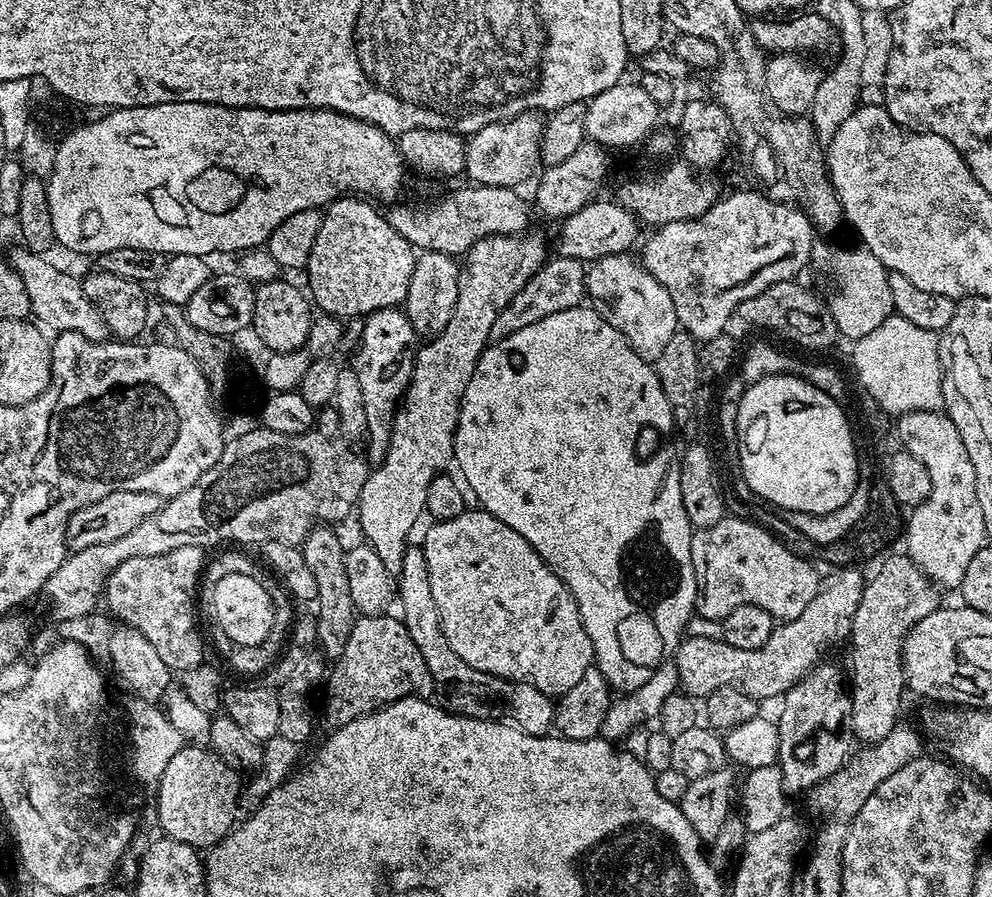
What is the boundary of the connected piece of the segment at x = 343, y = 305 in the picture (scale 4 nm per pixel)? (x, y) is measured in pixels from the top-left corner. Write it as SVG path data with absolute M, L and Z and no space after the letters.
M349 194L323 209L322 230L318 230L306 269L307 291L321 313L363 318L383 308L403 305L408 296L417 249L394 230L383 211L368 204L367 199Z

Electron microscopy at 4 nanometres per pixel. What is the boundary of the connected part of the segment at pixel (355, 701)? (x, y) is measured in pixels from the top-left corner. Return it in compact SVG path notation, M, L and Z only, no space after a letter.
M361 615L350 630L350 638L346 638L346 650L331 665L330 675L327 677L328 697L322 700L322 716L328 719L329 729L335 730L354 722L371 712L377 712L388 704L394 703L407 696L424 694L427 688L433 687L430 670L426 670L426 662L422 662L422 653L418 646L414 646L414 638L410 638L410 630L406 630L403 619L383 616Z

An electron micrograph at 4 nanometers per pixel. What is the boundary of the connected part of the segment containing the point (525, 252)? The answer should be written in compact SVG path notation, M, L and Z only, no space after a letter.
M529 230L518 236L487 236L482 242L476 242L470 251L465 252L460 264L458 278L458 302L454 302L454 314L450 314L450 322L446 322L446 330L427 342L419 345L412 377L404 399L396 409L396 419L392 421L392 438L388 443L388 453L369 471L368 481L362 486L362 494L354 509L360 515L360 528L364 531L363 539L382 558L382 568L390 575L399 577L402 570L404 552L410 546L408 535L412 527L426 512L426 490L434 478L445 471L449 463L453 463L456 454L456 427L460 417L462 398L466 394L466 386L470 386L470 378L474 378L474 366L478 366L478 358L490 343L490 326L494 326L494 318L502 314L502 310L530 282L533 274L549 259L548 244L535 230Z

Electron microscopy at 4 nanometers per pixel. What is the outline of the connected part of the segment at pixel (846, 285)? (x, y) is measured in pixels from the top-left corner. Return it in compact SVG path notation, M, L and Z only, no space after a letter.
M816 240L812 243L810 258L813 265L820 264L836 278L838 290L828 305L835 320L837 333L843 339L850 339L850 342L866 337L895 313L888 269L868 247L859 245L857 249L837 248L834 244Z

